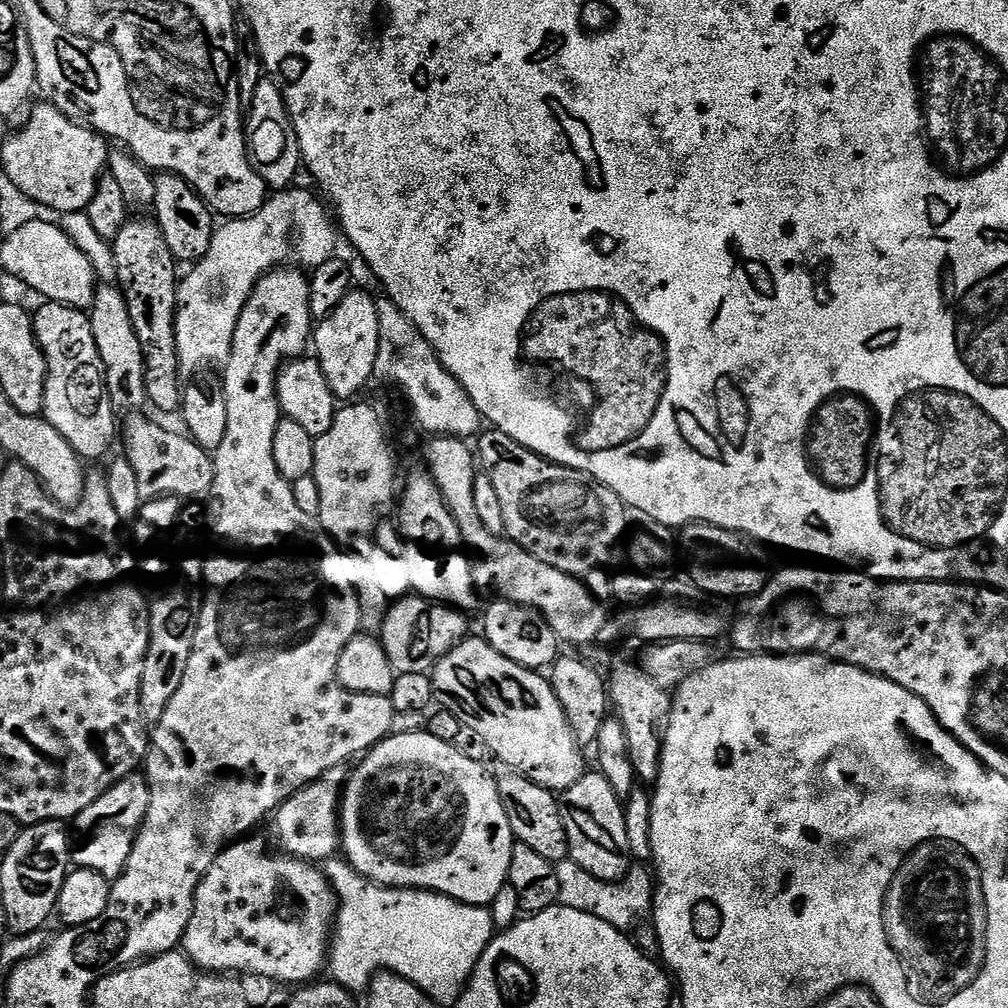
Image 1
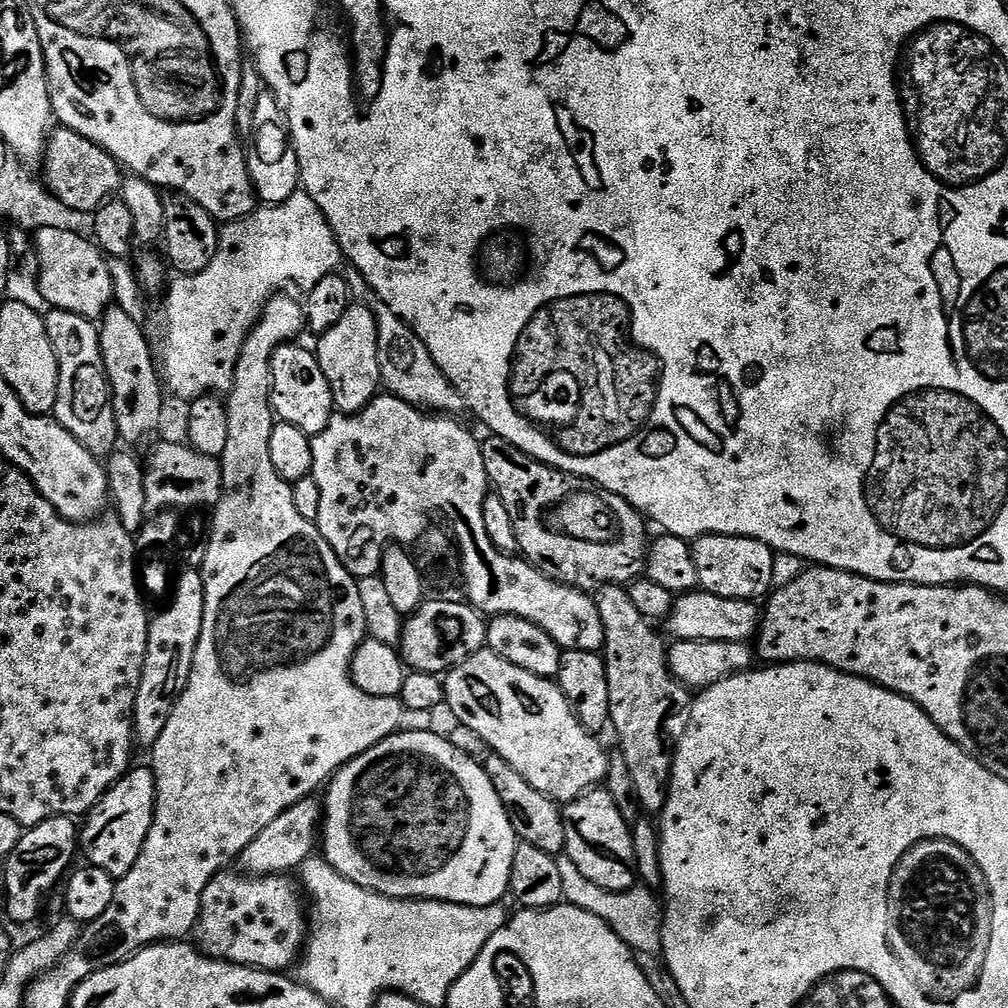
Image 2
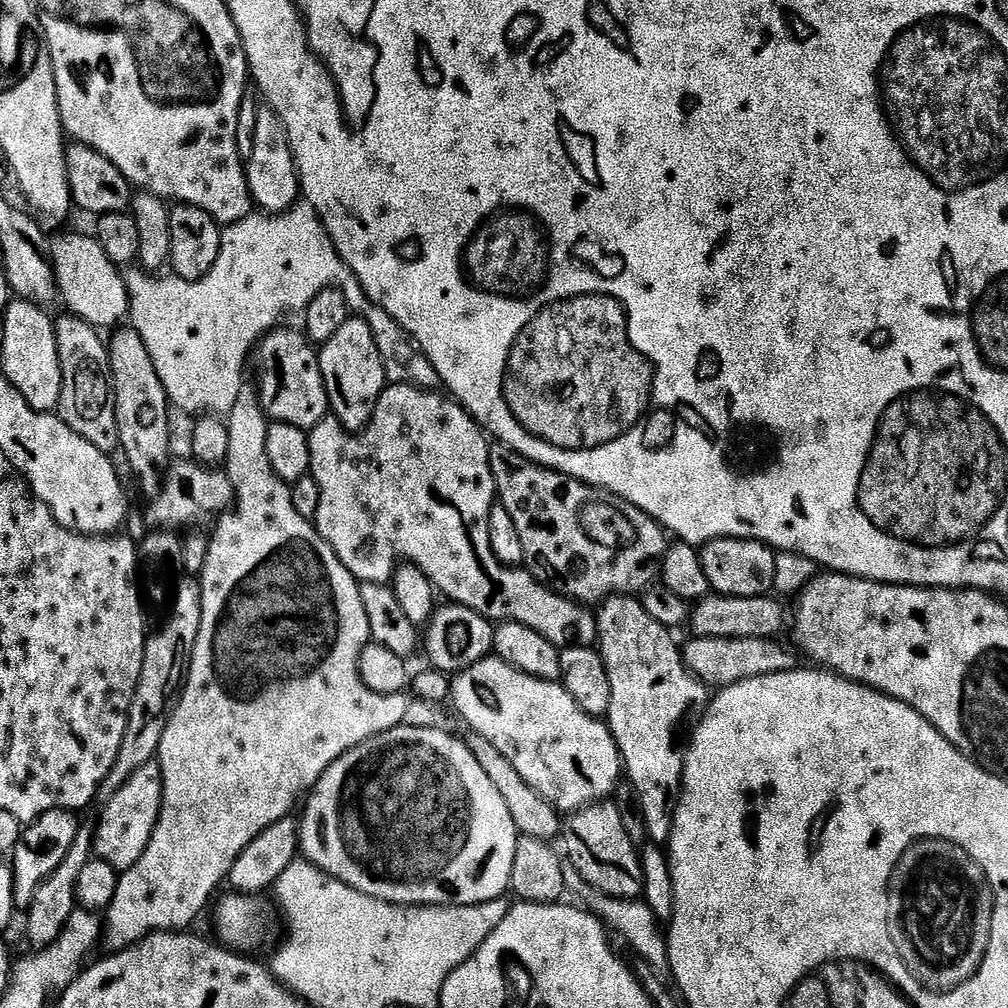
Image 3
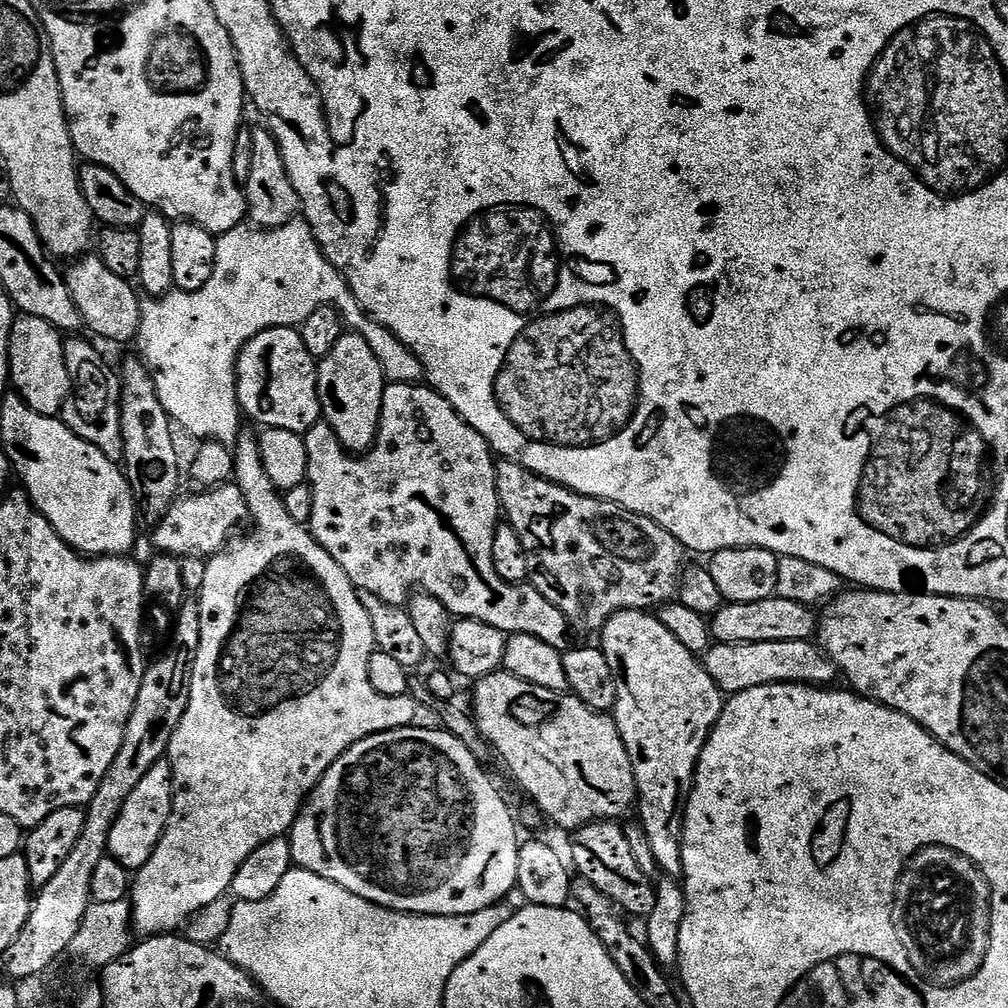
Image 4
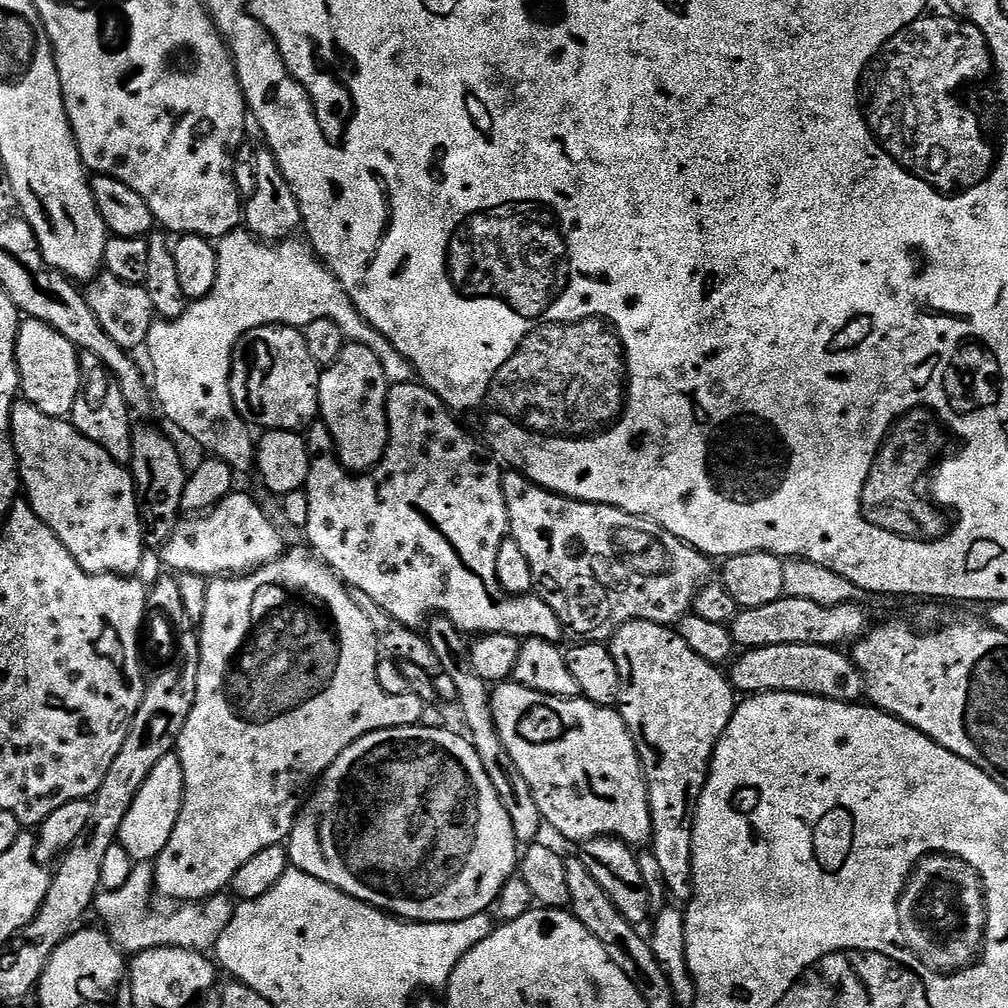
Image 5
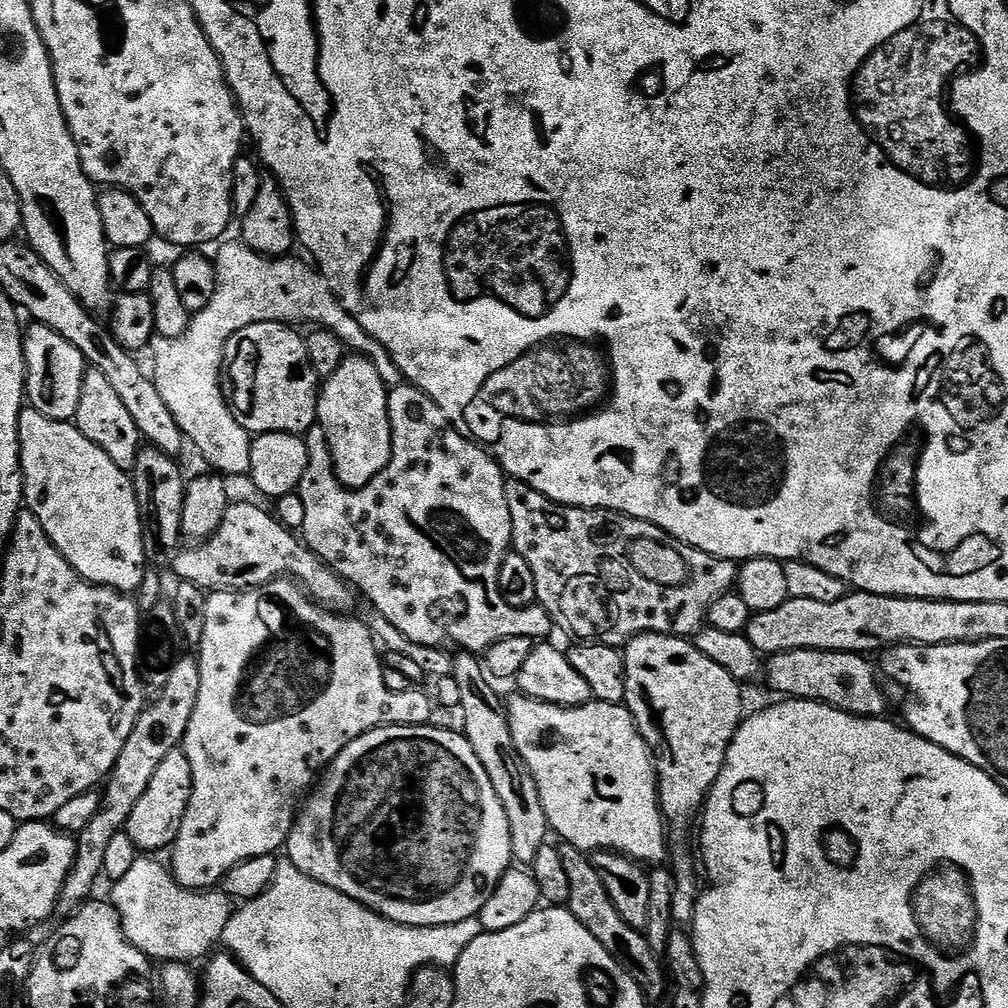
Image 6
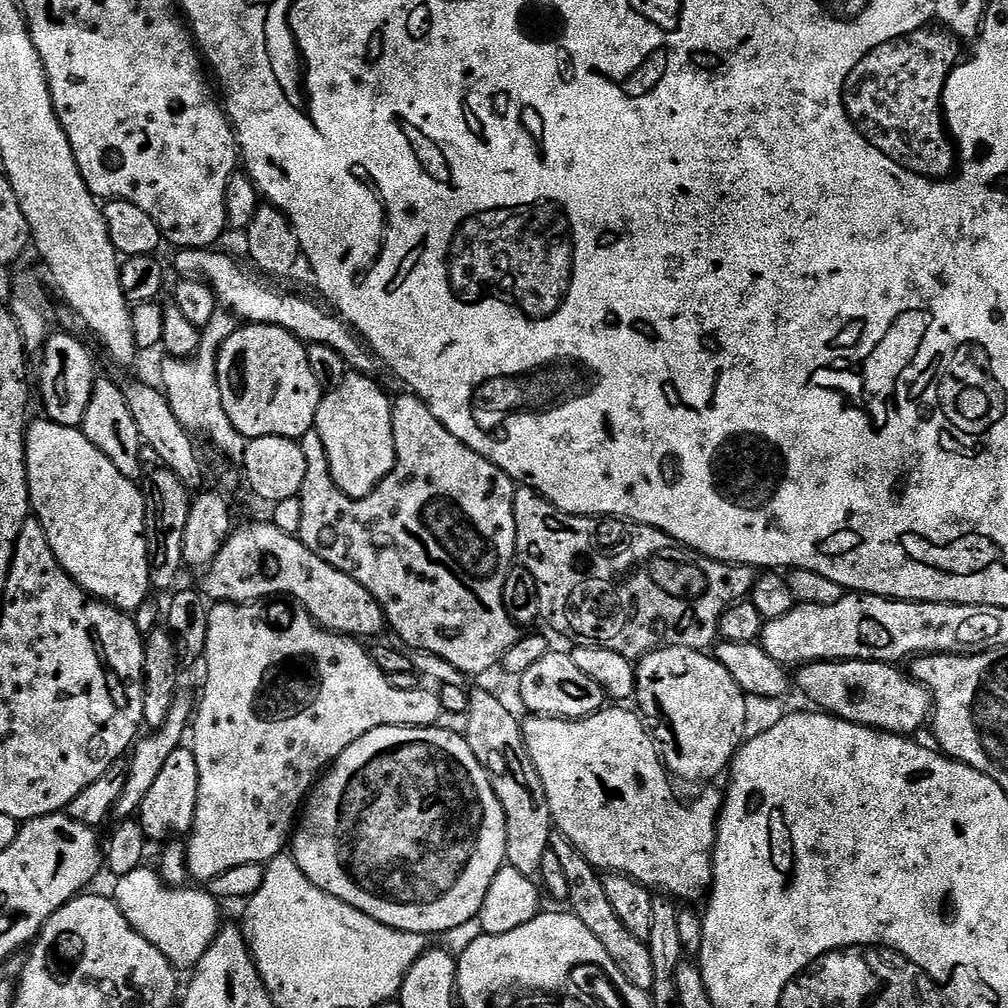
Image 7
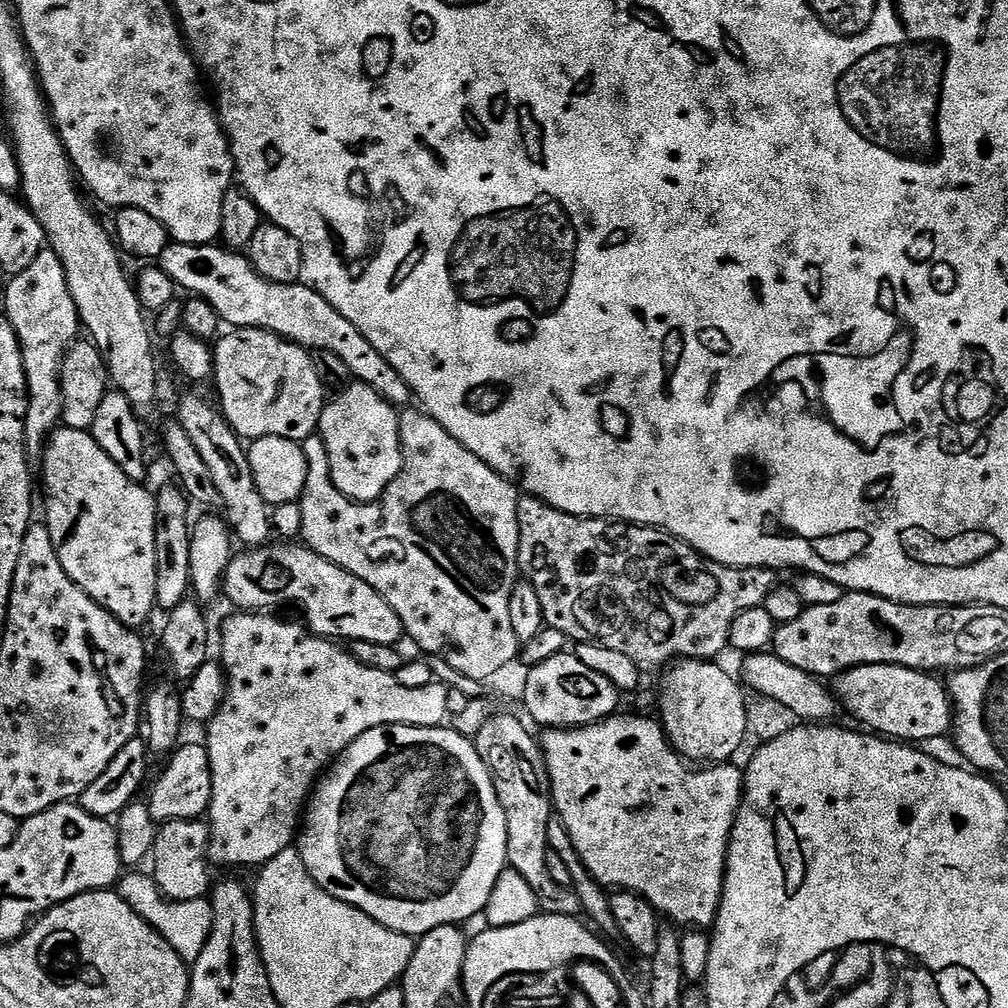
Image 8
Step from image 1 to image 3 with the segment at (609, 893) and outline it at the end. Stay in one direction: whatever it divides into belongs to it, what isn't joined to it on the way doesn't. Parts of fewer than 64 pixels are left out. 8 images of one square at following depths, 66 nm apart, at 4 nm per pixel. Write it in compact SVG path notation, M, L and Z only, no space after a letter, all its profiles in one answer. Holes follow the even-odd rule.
M565 863L562 878L564 879L565 889L569 893L573 892L581 900L577 901L593 916L603 921L613 933L616 931L640 955L639 959L652 967L652 972L663 984L675 985L674 970L670 966L670 958L668 957L668 941L662 931L661 921L657 920L650 910L650 906L644 903L643 899L619 900L613 896L604 896L602 893L597 892L595 888L591 888L580 877L578 870L574 870L574 866L569 863Z

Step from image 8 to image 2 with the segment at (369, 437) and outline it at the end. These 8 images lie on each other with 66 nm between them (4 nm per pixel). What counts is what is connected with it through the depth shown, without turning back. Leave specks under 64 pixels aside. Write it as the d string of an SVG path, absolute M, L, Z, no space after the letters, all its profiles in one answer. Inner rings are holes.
M353 303L342 314L342 318L315 343L314 351L322 366L322 374L326 374L335 411L340 414L362 411L382 388L378 326L367 303Z

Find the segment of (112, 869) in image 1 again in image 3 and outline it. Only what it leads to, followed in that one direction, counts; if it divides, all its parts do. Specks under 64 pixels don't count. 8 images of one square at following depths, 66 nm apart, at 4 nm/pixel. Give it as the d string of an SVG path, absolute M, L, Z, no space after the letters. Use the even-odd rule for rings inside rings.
M159 759L146 762L142 770L136 770L118 790L103 805L104 813L100 821L94 824L92 851L95 859L105 860L118 874L130 870L146 854L146 846L150 846L150 838L154 834L154 826L162 810L162 770Z

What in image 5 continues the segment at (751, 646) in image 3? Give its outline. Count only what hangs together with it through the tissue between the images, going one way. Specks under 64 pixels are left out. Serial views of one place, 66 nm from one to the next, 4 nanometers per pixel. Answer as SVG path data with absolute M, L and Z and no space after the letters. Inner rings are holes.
M783 644L741 651L731 661L730 681L740 694L797 692L854 704L865 699L864 676L847 651L827 644Z

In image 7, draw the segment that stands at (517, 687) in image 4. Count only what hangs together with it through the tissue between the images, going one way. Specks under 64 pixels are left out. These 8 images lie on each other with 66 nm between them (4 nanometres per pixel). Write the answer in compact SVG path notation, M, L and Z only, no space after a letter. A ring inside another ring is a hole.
M605 706L581 720L532 714L523 721L525 746L541 775L555 831L561 832L598 870L620 872L680 902L703 901L712 886L712 851L724 797L719 791L704 792L697 804L683 804L672 789L673 781L649 725L633 712L628 706Z

